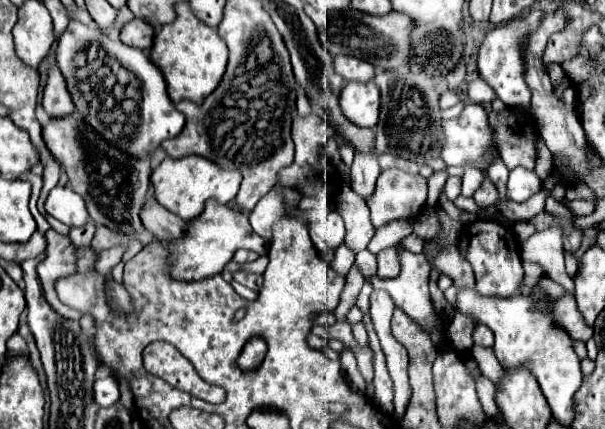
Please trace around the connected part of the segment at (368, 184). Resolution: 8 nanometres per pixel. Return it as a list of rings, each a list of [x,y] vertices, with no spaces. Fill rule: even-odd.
[[[355,153],[353,165],[351,165],[351,179],[353,179],[353,191],[361,197],[369,197],[375,189],[375,181],[379,177],[381,169],[377,163],[377,153]]]

